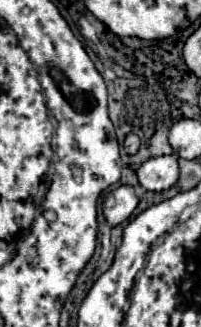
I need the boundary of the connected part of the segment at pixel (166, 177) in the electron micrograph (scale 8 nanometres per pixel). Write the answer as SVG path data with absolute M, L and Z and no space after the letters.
M178 155L152 157L138 169L138 181L146 191L166 191L178 181Z

